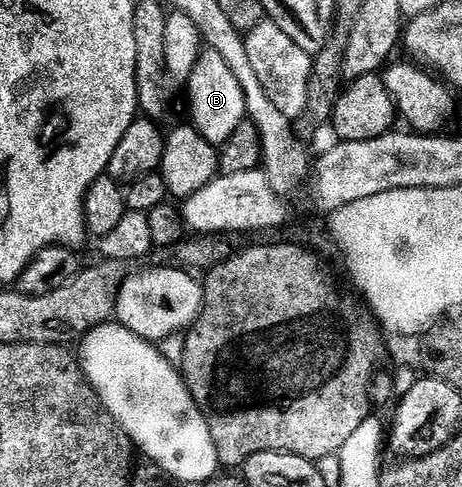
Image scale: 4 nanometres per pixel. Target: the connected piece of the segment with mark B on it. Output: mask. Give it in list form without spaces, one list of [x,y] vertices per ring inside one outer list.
[[[205,48],[197,58],[195,68],[189,79],[186,79],[185,86],[191,125],[200,132],[203,140],[220,148],[231,136],[231,132],[235,132],[235,128],[239,128],[239,124],[247,118],[245,93],[239,80],[235,78],[231,68],[227,68],[227,62],[223,60],[223,56],[219,56],[219,52]]]

